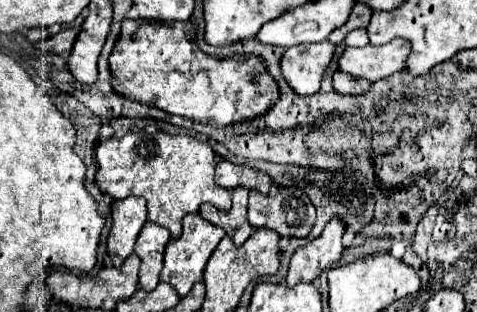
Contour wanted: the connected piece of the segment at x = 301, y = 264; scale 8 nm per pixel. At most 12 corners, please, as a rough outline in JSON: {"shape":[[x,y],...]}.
{"shape":[[327,222],[319,238],[293,252],[287,286],[313,282],[339,264],[343,222]]}

